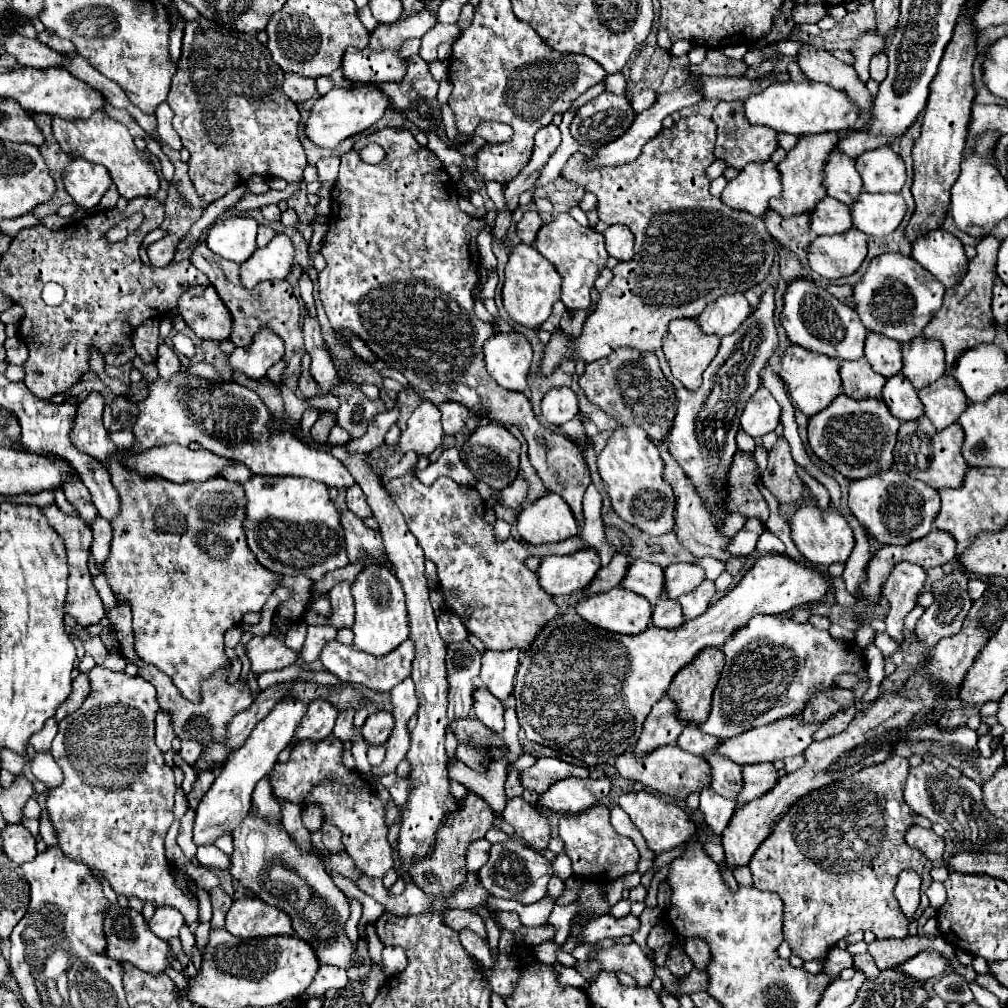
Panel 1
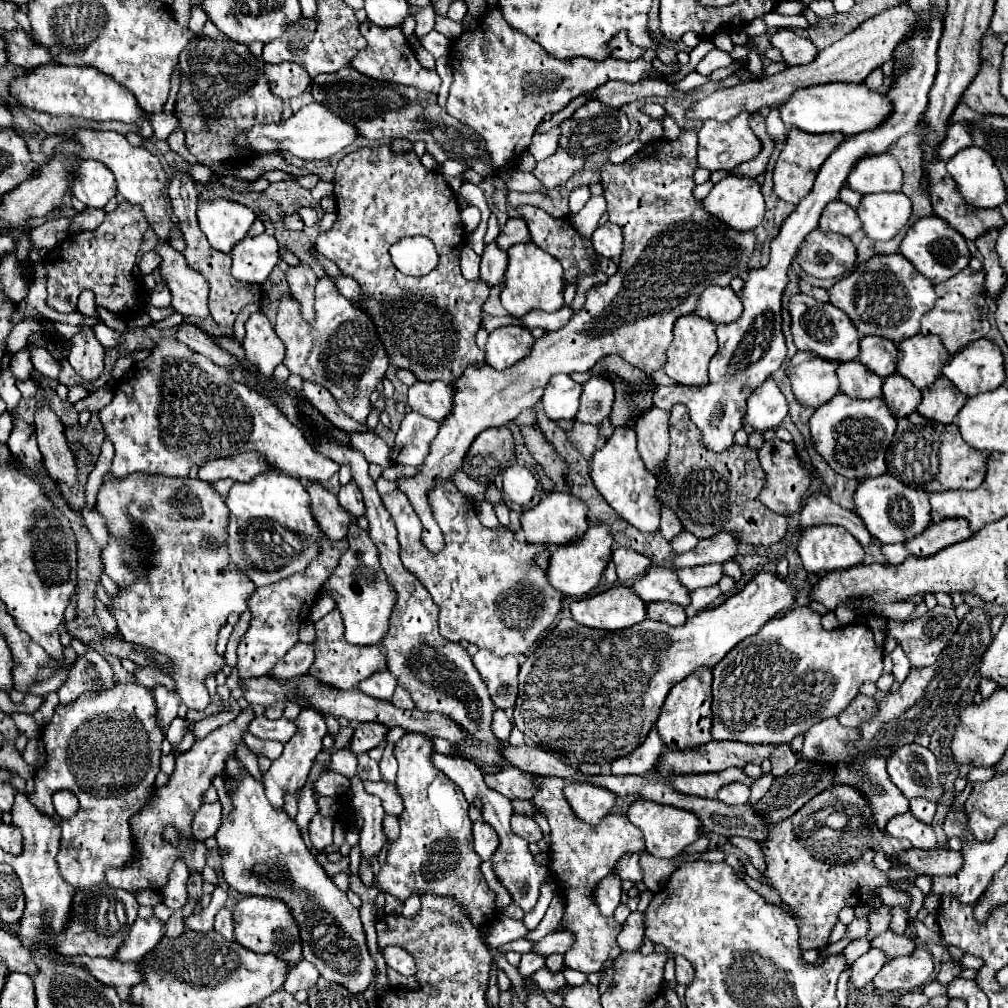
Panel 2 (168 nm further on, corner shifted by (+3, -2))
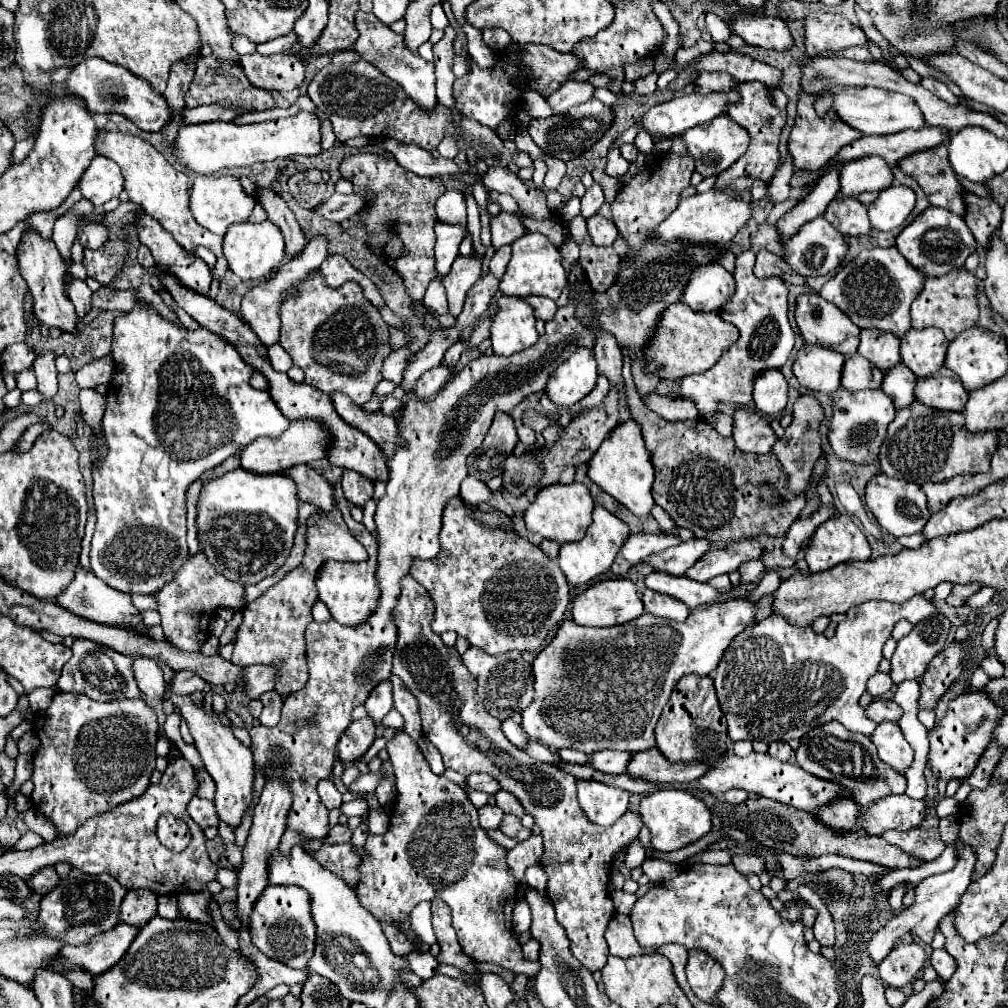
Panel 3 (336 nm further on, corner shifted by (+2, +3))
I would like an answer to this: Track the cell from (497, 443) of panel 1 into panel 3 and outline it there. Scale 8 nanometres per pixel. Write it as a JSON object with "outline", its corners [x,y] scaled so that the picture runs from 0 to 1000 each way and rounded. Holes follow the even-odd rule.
{"outline":[[[493,410],[491,418],[475,445],[463,455],[465,469],[473,471],[477,477],[485,477],[499,469],[499,459],[503,451],[509,449],[513,441],[513,426],[503,410]]]}

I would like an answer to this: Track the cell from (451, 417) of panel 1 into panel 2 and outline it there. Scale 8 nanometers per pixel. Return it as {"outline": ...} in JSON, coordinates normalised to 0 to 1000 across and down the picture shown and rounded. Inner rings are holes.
{"outline":[[[413,379],[405,387],[405,403],[433,419],[448,409],[448,383],[442,379]]]}

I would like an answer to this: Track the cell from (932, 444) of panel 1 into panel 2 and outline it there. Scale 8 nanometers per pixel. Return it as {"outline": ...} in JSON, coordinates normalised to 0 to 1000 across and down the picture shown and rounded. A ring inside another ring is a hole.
{"outline":[[[911,409],[903,411],[901,415],[891,417],[891,425],[883,438],[879,450],[881,470],[891,474],[893,478],[915,484],[919,488],[933,488],[933,486],[966,486],[976,478],[978,472],[978,452],[966,444],[962,444],[948,421],[935,423],[933,419],[923,419],[915,415]]]}

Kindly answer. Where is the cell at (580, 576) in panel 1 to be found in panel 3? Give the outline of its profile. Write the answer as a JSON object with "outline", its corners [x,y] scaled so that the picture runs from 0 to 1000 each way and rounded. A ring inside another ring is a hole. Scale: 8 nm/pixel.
{"outline":[[[592,501],[588,505],[588,519],[584,521],[580,533],[572,539],[557,541],[555,563],[557,563],[563,578],[574,582],[574,580],[580,580],[586,574],[594,572],[596,568],[600,568],[608,561],[608,557],[610,557],[610,553],[612,553],[612,549],[614,549],[614,545],[616,545],[616,541],[620,539],[622,533],[624,533],[622,521],[616,515],[612,515],[610,511],[606,511],[602,505]]]}

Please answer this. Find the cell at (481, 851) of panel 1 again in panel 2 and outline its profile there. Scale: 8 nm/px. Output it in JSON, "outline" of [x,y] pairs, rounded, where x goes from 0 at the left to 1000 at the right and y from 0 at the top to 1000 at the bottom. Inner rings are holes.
{"outline":[[[470,815],[470,843],[478,853],[486,853],[490,843],[494,841],[494,827],[492,823],[482,815]]]}

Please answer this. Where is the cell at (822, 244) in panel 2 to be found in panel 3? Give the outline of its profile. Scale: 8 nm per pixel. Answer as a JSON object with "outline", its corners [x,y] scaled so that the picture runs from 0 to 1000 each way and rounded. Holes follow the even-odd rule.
{"outline":[[[811,215],[803,221],[799,221],[785,237],[777,239],[777,243],[779,243],[779,255],[777,257],[787,265],[789,271],[793,271],[797,275],[824,271],[826,267],[830,267],[834,263],[834,259],[838,257],[838,253],[842,249],[842,243],[840,243],[838,235],[832,229],[828,229],[818,219],[818,215]]]}

